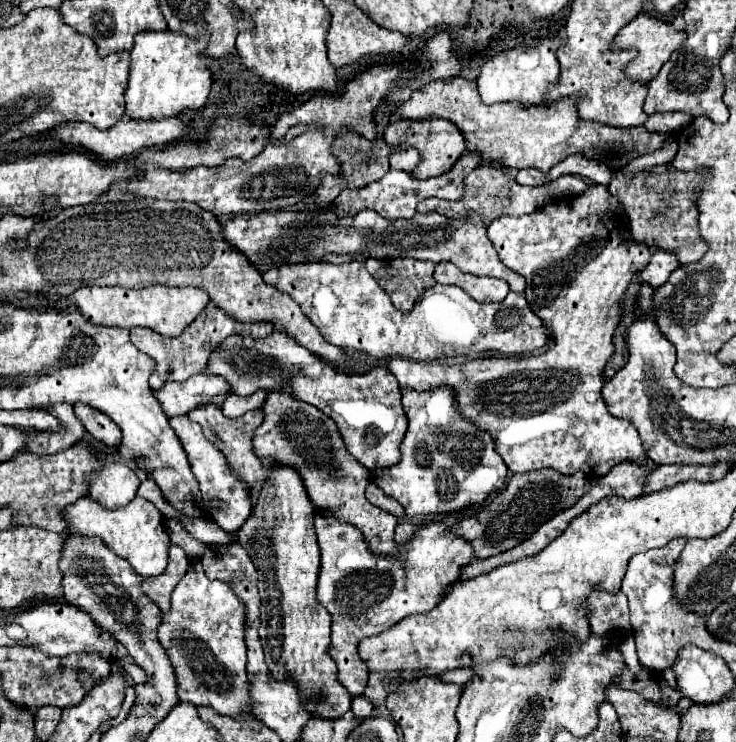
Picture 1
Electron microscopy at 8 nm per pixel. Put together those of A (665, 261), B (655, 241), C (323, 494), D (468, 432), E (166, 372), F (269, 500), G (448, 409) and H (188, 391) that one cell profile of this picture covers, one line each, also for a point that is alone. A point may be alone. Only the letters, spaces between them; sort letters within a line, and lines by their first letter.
A
B
C
D G
E
F
H

